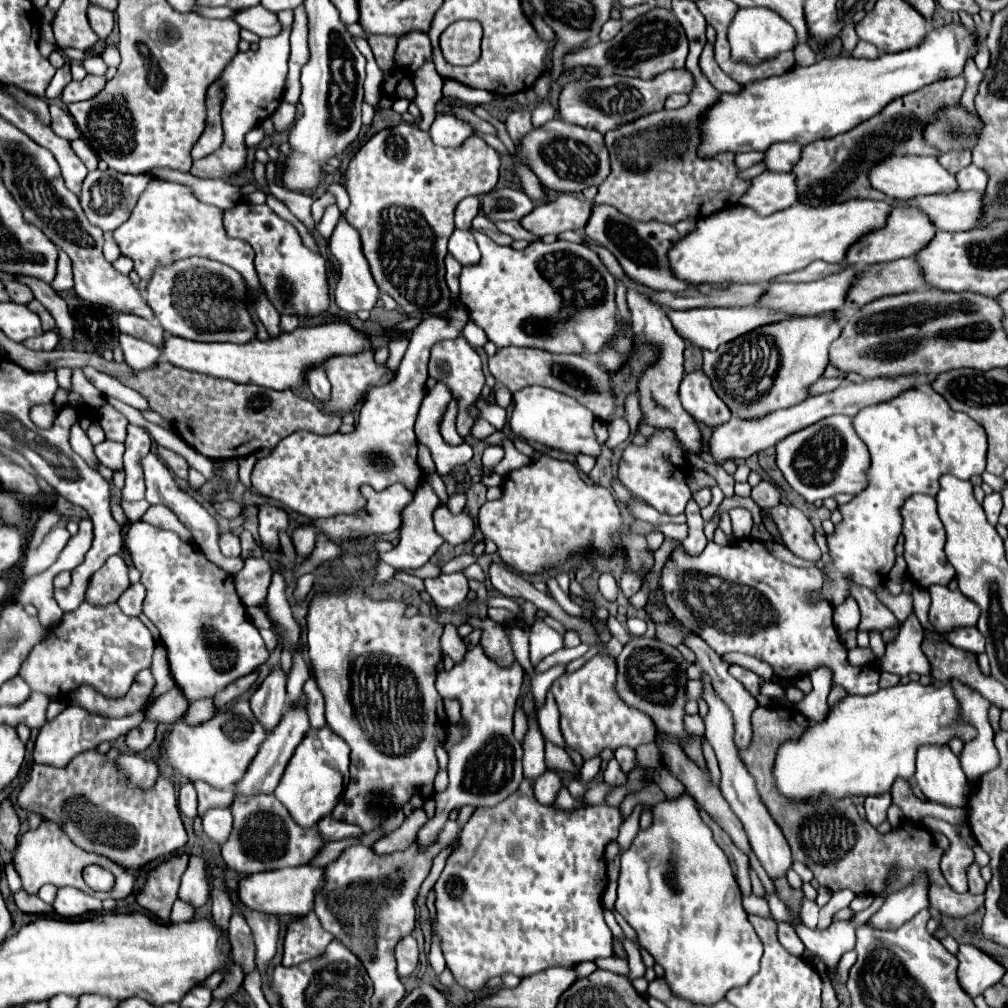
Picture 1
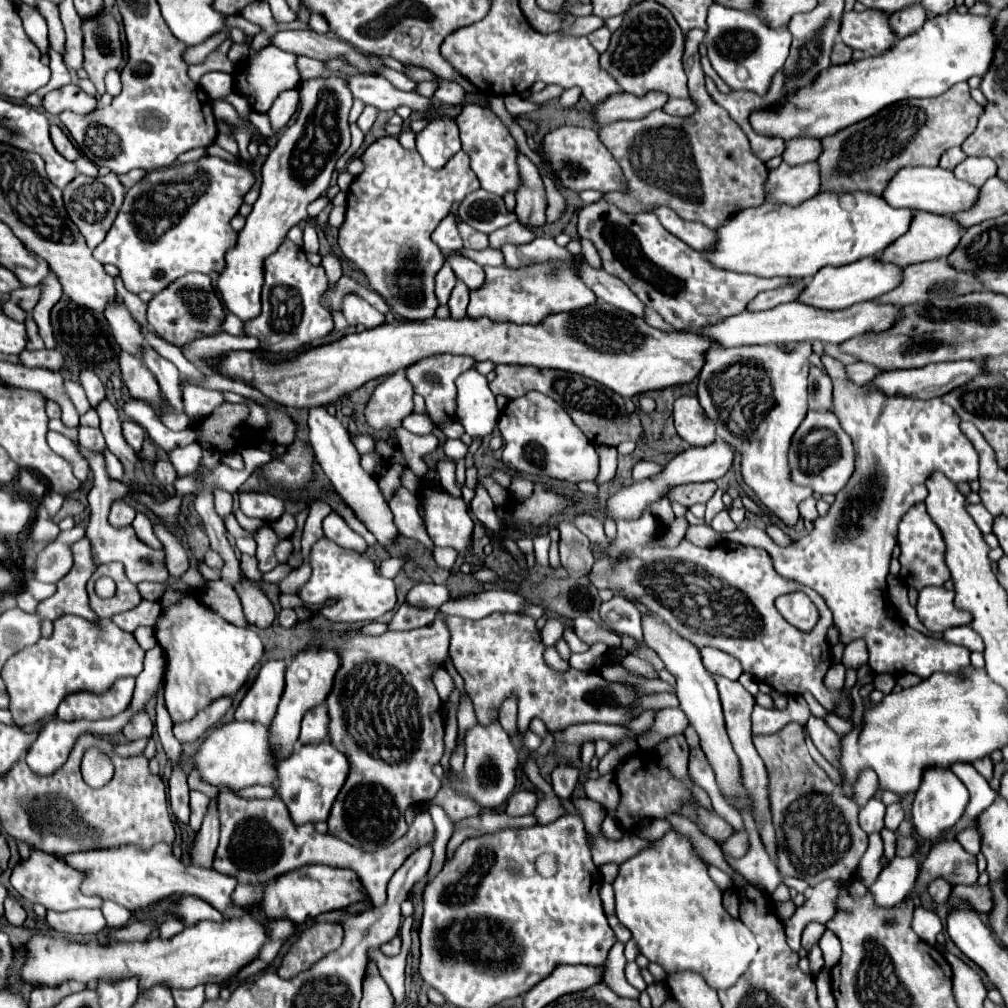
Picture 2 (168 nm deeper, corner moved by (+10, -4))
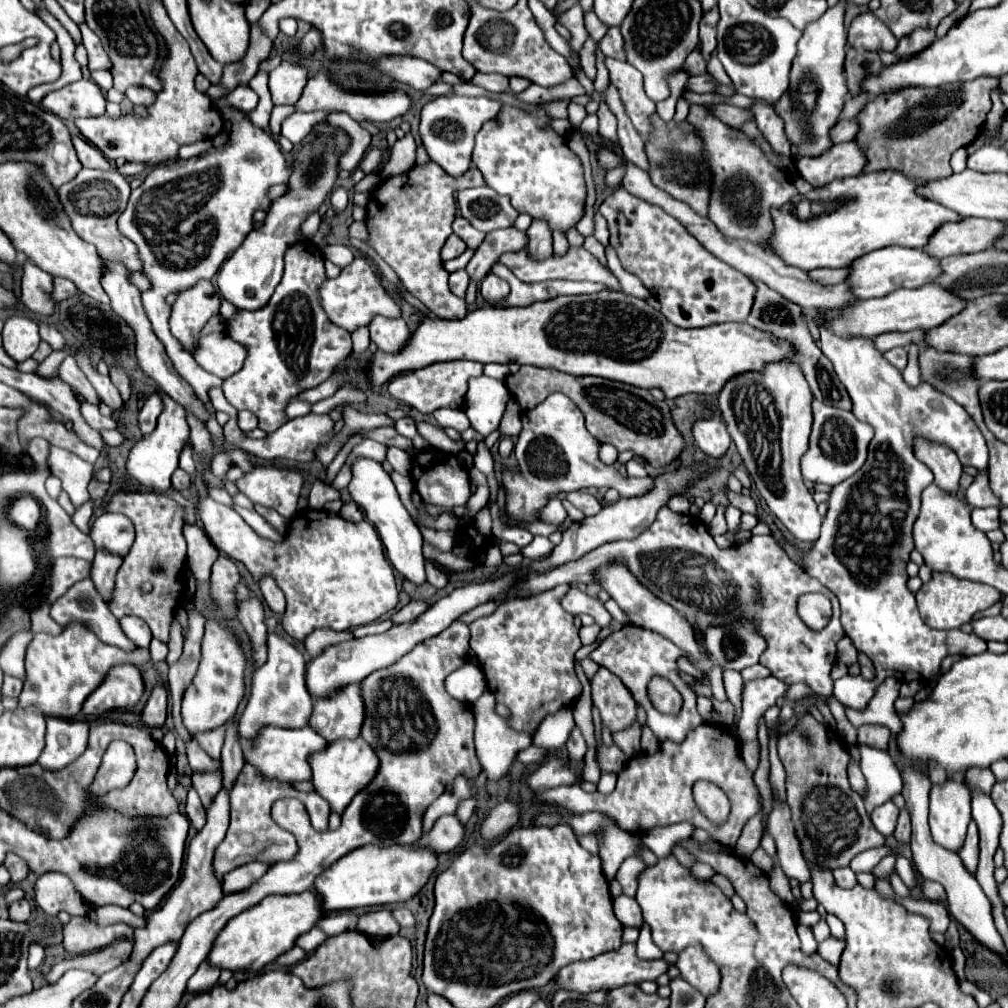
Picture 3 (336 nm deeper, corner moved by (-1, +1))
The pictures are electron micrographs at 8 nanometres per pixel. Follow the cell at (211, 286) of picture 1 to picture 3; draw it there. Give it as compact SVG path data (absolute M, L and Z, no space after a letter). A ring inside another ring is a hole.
M199 281L195 287L179 293L169 323L173 337L185 347L185 351L193 351L193 343L197 343L205 323L219 313L219 303L221 295L211 281Z

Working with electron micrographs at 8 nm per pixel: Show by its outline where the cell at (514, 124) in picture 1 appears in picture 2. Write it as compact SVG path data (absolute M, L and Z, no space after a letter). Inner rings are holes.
M518 152L518 174L520 174L520 186L516 192L518 220L524 226L538 228L546 222L546 208L548 208L546 188L538 172L538 166L532 164L532 160L522 152Z

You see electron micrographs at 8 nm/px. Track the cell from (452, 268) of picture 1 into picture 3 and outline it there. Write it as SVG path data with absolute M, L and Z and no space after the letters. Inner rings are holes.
M455 271L449 275L449 287L457 297L465 297L467 291L467 283L469 283L469 275L467 271Z

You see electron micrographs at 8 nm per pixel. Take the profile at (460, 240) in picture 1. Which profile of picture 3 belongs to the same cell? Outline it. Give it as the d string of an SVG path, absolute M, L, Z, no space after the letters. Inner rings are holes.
M487 273L485 279L481 281L479 293L481 293L481 297L483 297L489 305L497 305L497 303L501 303L501 301L509 295L507 281L499 279L499 277L493 275L493 273Z

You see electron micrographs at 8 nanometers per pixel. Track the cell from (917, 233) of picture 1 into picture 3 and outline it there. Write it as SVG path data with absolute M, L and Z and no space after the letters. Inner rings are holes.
M965 217L959 223L945 223L929 241L925 251L937 259L961 253L979 253L991 249L993 243L1001 237L1005 221L975 219Z

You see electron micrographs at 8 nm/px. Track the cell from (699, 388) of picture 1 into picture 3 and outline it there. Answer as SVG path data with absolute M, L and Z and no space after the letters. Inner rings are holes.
M719 419L697 421L693 427L693 437L695 437L695 445L713 459L721 459L731 445L727 427Z

